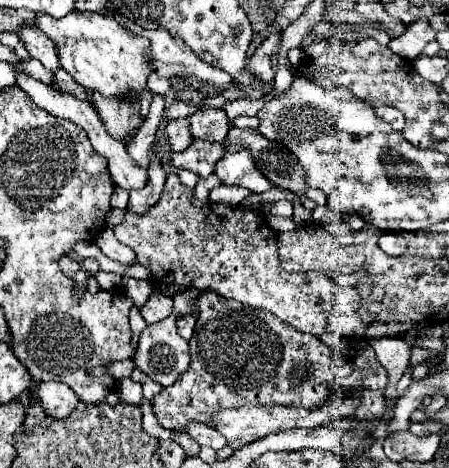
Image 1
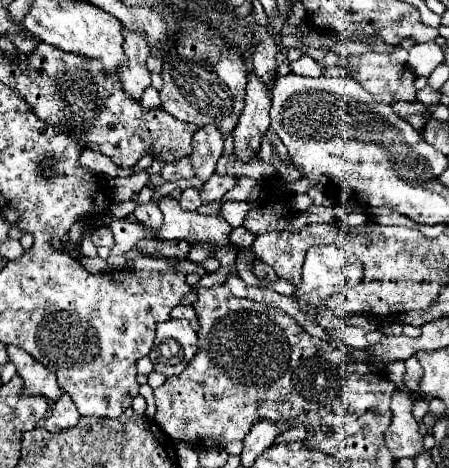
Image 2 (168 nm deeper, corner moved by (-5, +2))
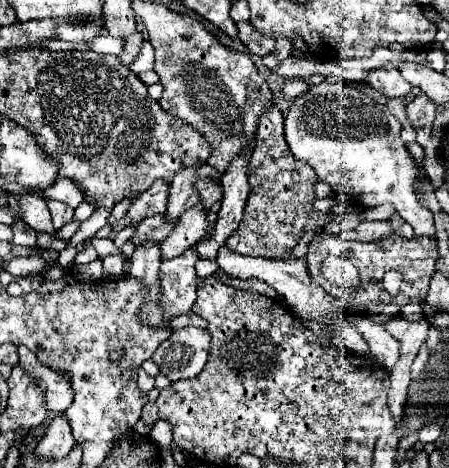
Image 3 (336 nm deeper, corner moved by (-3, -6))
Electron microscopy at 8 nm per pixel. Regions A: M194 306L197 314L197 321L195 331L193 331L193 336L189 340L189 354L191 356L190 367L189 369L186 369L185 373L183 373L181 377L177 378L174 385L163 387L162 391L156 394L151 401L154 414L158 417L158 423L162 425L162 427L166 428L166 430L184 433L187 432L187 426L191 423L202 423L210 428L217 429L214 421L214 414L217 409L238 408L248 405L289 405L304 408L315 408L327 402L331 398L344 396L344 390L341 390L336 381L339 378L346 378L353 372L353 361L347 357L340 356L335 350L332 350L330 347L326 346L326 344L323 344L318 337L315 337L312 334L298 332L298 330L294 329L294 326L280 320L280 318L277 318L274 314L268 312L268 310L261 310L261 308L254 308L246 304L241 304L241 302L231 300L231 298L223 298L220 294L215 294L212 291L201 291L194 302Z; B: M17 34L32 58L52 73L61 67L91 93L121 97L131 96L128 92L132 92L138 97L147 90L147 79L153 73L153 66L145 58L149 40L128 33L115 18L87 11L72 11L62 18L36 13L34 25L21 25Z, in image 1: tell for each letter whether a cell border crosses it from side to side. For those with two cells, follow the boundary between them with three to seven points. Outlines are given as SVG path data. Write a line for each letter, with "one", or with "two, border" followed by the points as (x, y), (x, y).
A: one
B: two, border (34, 25), (56, 47), (60, 66)

